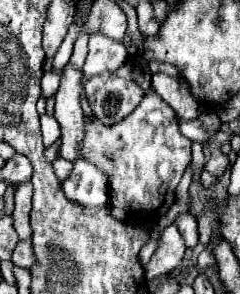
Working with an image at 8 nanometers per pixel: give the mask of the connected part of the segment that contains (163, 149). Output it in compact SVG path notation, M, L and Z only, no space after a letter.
M149 90L139 110L123 118L123 122L105 126L93 118L85 120L85 126L87 138L83 140L83 156L109 176L111 216L121 222L137 224L139 220L155 220L165 215L175 200L175 188L191 162L191 140L181 134L173 108Z

